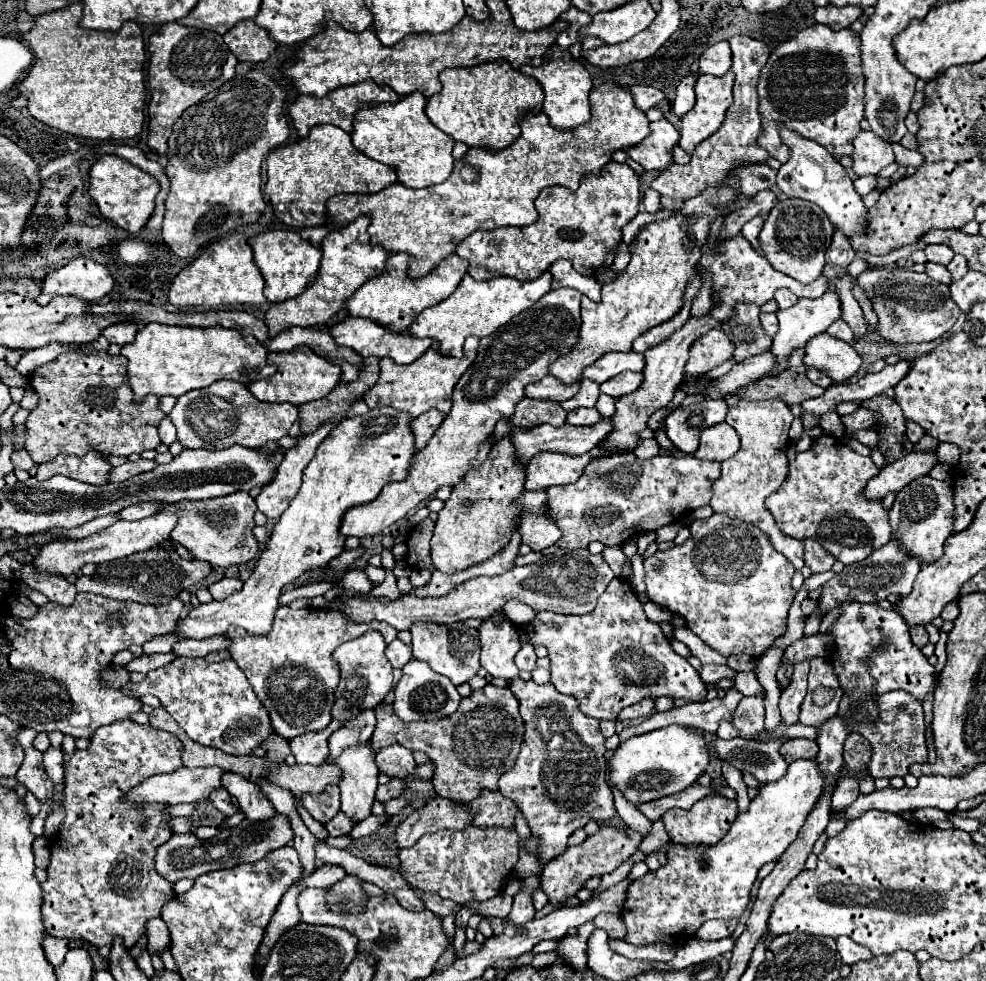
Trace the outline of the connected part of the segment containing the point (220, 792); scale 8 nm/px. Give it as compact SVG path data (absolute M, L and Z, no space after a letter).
M216 788L216 790L212 790L210 796L208 796L208 800L210 800L224 816L232 816L232 814L238 812L238 808L230 802L230 794L226 792L226 788Z

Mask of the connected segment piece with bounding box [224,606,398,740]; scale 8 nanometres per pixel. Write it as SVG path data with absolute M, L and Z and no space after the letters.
M280 606L274 614L270 632L258 636L248 634L242 628L228 628L224 636L230 640L230 656L240 666L240 670L244 670L256 696L270 712L274 732L286 740L292 740L300 734L322 730L330 724L332 698L340 680L338 664L332 660L332 652L342 642L358 638L366 630L378 630L386 644L390 644L398 634L398 630L386 622L348 624L338 612L320 608L292 610L288 606Z

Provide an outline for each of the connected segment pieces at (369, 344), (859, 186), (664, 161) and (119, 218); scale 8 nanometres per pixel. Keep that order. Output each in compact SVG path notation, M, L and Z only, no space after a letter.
M346 318L344 322L336 324L334 328L330 328L330 334L332 338L336 340L338 346L346 346L346 348L352 348L356 354L360 354L362 358L368 358L368 356L376 356L376 358L392 358L392 362L396 364L410 364L414 360L418 360L432 344L430 338L412 338L410 334L402 332L402 334L396 334L396 332L388 332L388 328L382 328L380 324L372 322L372 320L366 320L366 318Z
M864 176L864 178L856 178L856 180L854 180L854 188L856 188L856 192L858 192L860 196L866 196L868 192L872 192L874 186L876 186L876 178L874 178L874 176L872 176L872 178Z
M666 120L650 122L650 134L628 148L626 154L644 170L664 170L672 162L672 148L678 144L678 130Z
M102 156L90 168L88 194L96 202L100 214L130 234L138 234L154 212L154 198L160 192L160 184L154 176L140 170L120 156Z

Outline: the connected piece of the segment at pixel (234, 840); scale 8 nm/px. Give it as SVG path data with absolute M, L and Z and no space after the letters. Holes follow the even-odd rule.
M274 814L268 820L252 822L244 818L238 826L222 830L212 840L198 840L194 834L174 834L168 842L164 842L156 850L156 870L168 882L176 882L180 878L198 878L210 870L238 866L240 862L256 862L264 858L270 850L286 846L294 838L294 830L290 826L290 818L284 814ZM224 860L224 864L220 864Z

